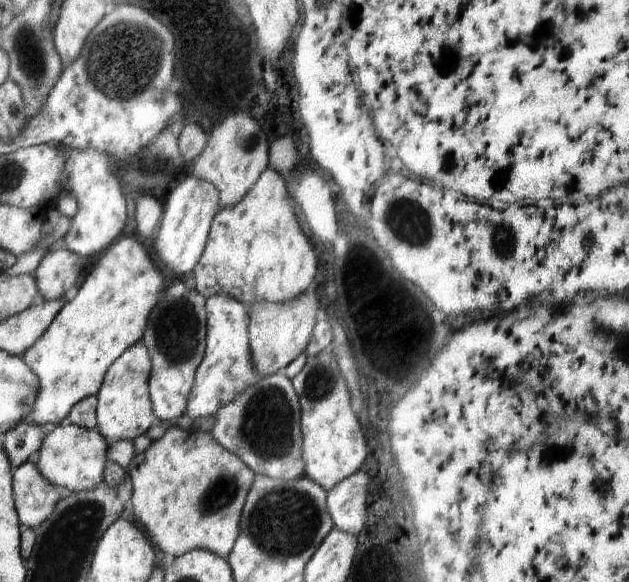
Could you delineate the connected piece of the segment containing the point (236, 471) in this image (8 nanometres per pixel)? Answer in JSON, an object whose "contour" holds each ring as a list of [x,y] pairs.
{"contour":[[[170,426],[161,438],[133,457],[127,472],[132,484],[134,518],[145,526],[152,542],[168,559],[203,549],[226,560],[238,537],[240,516],[255,473],[238,456],[223,448],[210,431]]]}

